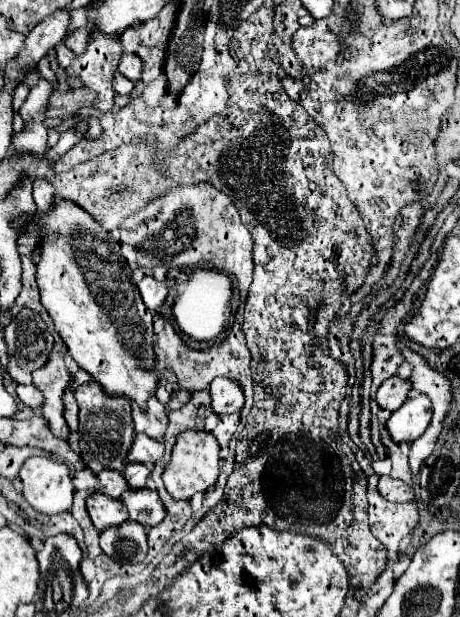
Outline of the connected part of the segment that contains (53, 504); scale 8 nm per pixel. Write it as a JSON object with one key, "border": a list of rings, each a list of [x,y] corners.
{"border":[[[49,455],[29,457],[21,471],[23,497],[39,513],[63,513],[73,505],[73,483],[69,467]]]}

